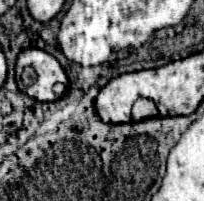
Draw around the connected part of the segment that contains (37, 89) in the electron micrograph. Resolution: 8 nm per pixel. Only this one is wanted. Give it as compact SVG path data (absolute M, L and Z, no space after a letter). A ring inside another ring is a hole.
M28 48L20 52L16 60L16 82L18 82L18 88L28 96L40 102L52 102L52 100L58 100L58 96L52 92L52 86L58 82L68 84L68 74L52 54L38 48ZM26 68L32 68L36 74L34 82L28 86L24 86L22 82L22 72Z

